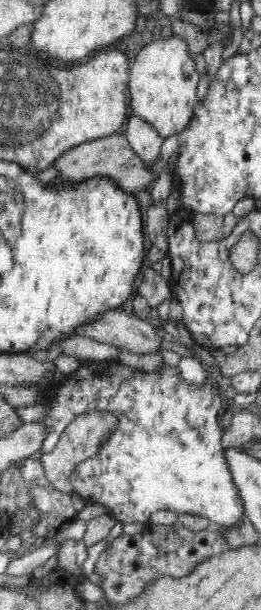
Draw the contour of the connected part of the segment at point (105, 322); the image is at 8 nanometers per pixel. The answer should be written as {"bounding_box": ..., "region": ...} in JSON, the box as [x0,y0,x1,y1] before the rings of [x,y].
{"bounding_box":[74,308,161,353],"region":[[[123,308],[106,310],[84,325],[77,325],[74,332],[91,337],[101,345],[109,344],[131,351],[131,353],[149,353],[158,351],[161,336],[150,323],[127,313]]]}

